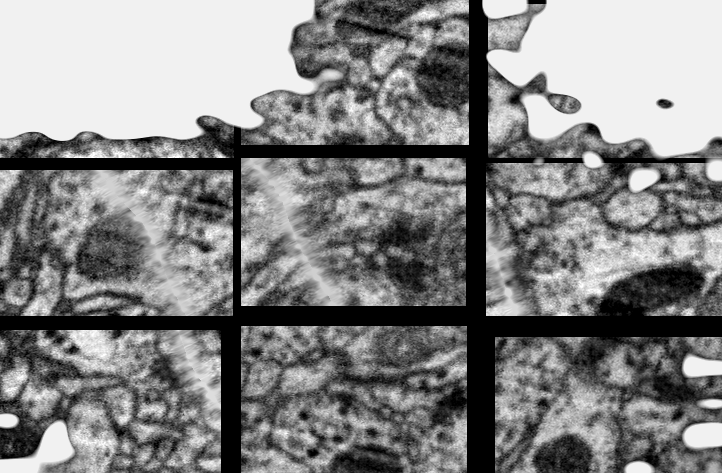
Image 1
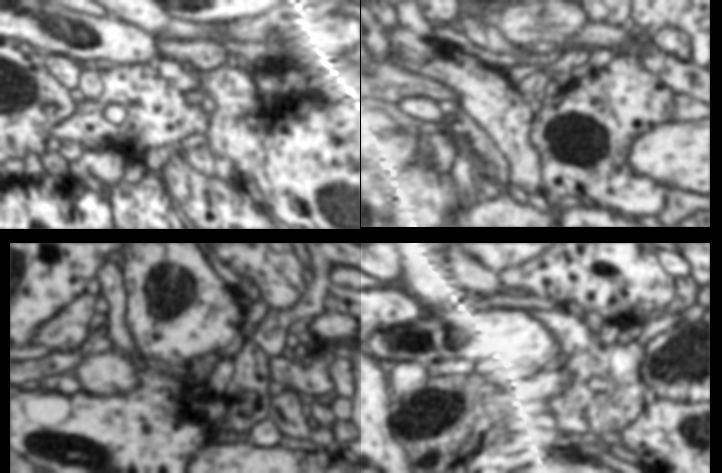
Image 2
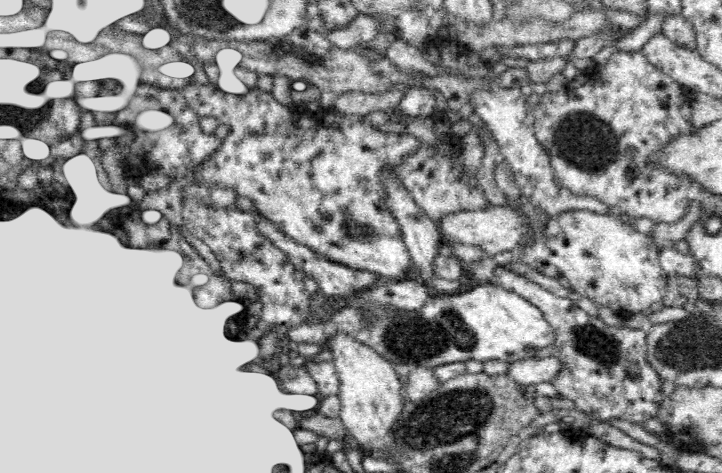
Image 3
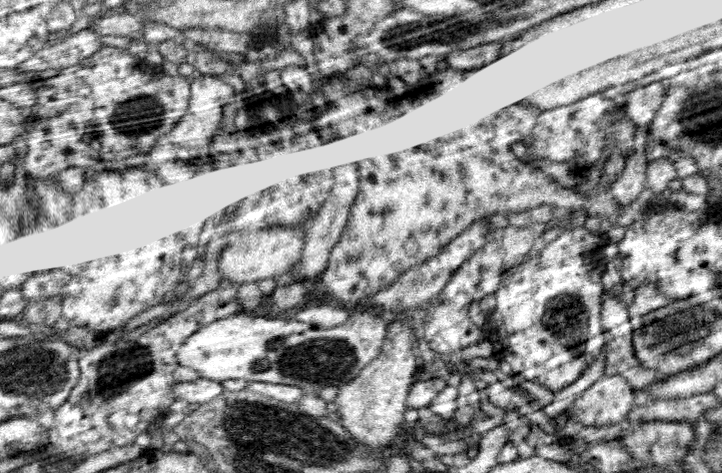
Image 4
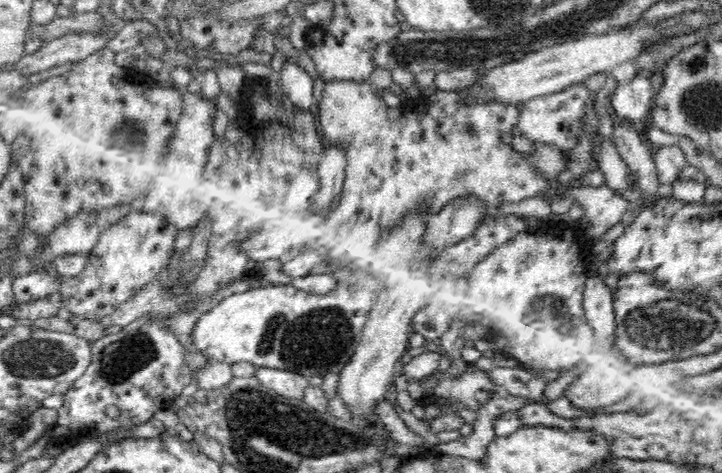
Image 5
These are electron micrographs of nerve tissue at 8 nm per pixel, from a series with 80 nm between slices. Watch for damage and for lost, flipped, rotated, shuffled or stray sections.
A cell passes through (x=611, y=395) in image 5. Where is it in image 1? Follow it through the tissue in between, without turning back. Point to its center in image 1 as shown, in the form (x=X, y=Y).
(x=635, y=206)

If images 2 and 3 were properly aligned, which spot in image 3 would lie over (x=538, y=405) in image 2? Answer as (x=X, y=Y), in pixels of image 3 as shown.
(x=559, y=386)

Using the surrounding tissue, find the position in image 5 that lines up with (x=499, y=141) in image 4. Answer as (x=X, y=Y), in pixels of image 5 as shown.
(x=479, y=125)

